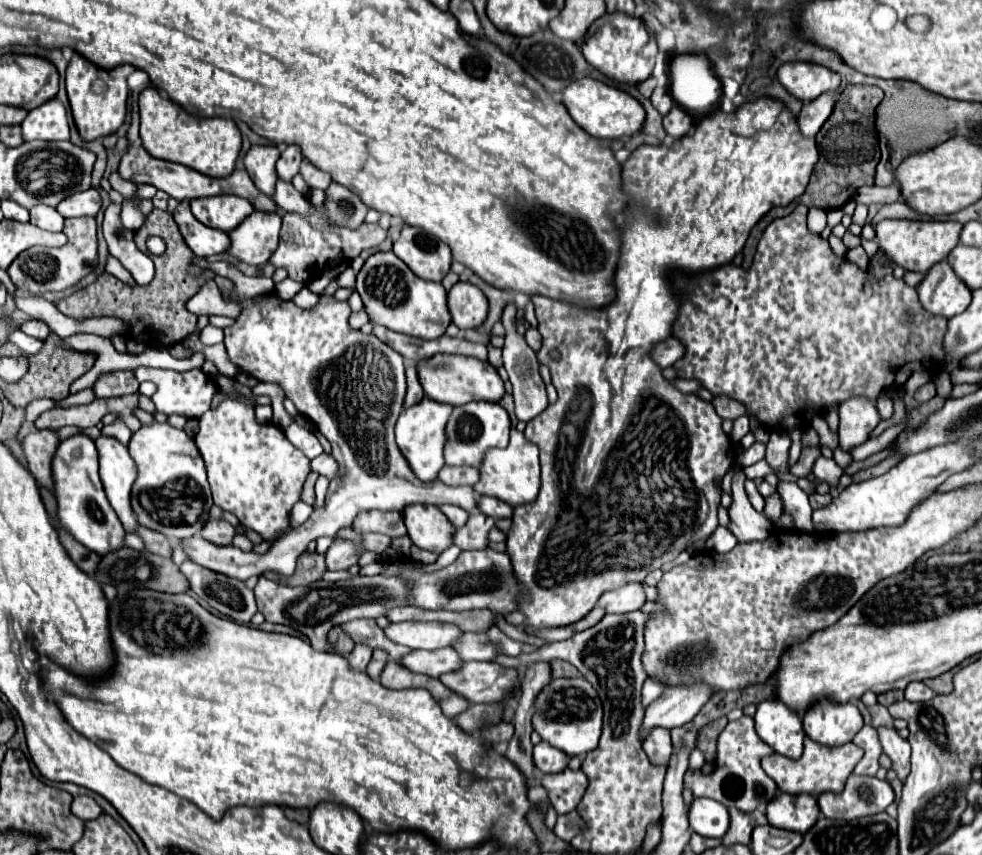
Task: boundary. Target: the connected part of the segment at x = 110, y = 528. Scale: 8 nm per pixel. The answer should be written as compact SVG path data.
M74 435L62 441L52 465L60 525L68 529L76 541L80 541L84 547L98 555L106 555L120 549L124 545L126 533L102 489L102 481L98 477L98 451L94 441L86 435Z

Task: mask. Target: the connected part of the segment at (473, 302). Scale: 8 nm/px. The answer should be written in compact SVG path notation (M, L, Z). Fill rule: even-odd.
M458 281L448 291L448 307L458 329L478 329L488 315L488 299L472 283Z

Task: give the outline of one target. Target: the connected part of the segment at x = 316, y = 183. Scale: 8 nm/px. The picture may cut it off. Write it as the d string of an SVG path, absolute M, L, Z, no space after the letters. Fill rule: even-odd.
M304 159L302 165L300 165L300 173L304 175L306 183L308 183L312 189L322 189L322 191L326 191L328 185L332 183L332 179L330 179L328 173L316 169L316 167L314 167L310 161L306 161L306 159Z

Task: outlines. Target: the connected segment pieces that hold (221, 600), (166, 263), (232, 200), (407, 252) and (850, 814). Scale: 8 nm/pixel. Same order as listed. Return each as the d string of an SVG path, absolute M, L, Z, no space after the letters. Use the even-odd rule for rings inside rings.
M190 559L180 565L180 571L188 577L190 589L212 609L236 623L250 623L252 615L256 613L256 601L252 589L248 589L242 581L228 579L220 573L196 565Z
M154 209L148 217L146 223L142 225L142 229L136 231L136 243L138 249L142 249L142 253L146 253L154 265L156 265L156 277L150 285L146 287L128 287L124 285L120 279L116 279L110 273L102 273L96 283L92 283L86 289L80 289L78 293L72 293L70 297L64 297L58 303L58 311L64 313L66 317L74 317L74 319L86 319L86 317L118 317L122 321L126 321L126 327L132 327L132 335L134 339L144 341L146 345L158 345L158 347L168 347L174 343L182 343L186 337L190 337L196 329L196 315L192 315L186 309L186 301L196 295L200 291L200 287L208 281L214 279L214 271L206 269L200 275L190 275L188 267L192 263L194 253L190 251L190 247L184 243L176 221L172 219L172 215L168 211L160 211ZM148 235L160 235L166 241L166 251L164 255L152 255L146 249L146 239Z
M216 195L216 197L202 197L190 201L194 217L208 225L216 227L220 231L230 233L236 229L250 213L254 213L254 207L238 195Z
M412 225L402 227L398 241L394 241L394 253L420 279L428 281L442 281L452 263L452 253L446 243Z
M850 775L844 791L818 795L818 807L828 819L852 821L872 813L882 813L894 801L888 781L866 775Z

